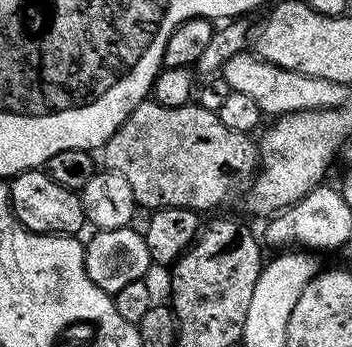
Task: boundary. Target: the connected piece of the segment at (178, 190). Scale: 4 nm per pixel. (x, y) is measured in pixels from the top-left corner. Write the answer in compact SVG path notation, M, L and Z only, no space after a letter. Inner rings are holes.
M154 99L142 101L135 110L127 116L121 123L121 127L117 127L117 131L113 131L104 145L101 146L101 154L103 153L103 161L108 170L121 175L122 178L132 187L132 193L135 196L136 206L147 208L147 211L157 209L194 209L196 211L204 211L203 209L211 209L214 205L219 205L222 201L227 201L239 188L242 190L254 178L257 172L257 162L259 160L259 151L254 140L250 141L245 134L239 129L230 129L223 121L224 118L218 112L213 110L205 110L198 103L188 103L181 107L165 107L161 103L157 103Z

